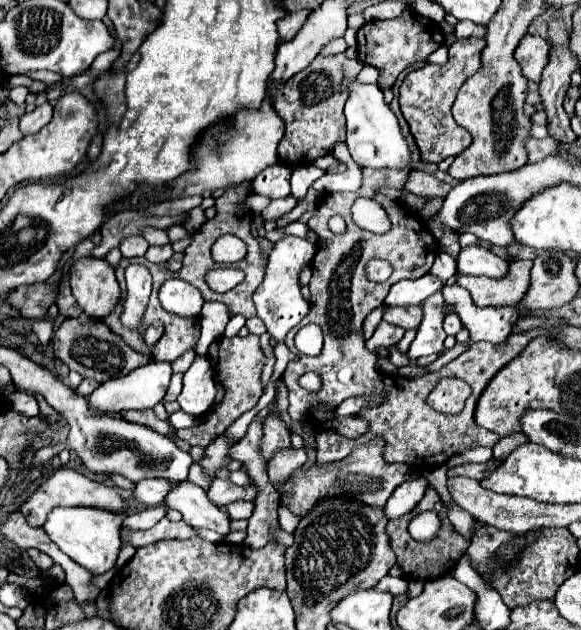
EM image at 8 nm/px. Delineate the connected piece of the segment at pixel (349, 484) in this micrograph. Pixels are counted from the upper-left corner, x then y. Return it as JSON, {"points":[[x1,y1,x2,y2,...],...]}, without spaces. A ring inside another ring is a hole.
{"points":[[374,438,368,444,362,444,358,448,354,448,354,452,340,460,334,462,330,466,312,466,308,470,296,470,286,484,282,484,280,492,292,492,292,498,282,498,282,504,286,504,292,512,296,514,306,514,312,504,316,504,318,498,322,496,340,496,340,494,356,494,358,500,370,504,370,506,384,506,388,496,392,494,392,490,402,484,408,478,414,478,416,474,412,474,410,468,402,466,402,464,386,464,382,458,382,450,380,450,380,442,384,442,382,438]]}

